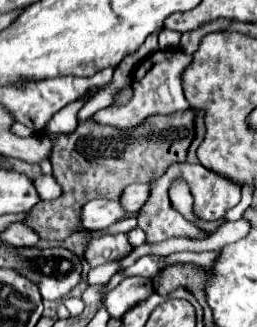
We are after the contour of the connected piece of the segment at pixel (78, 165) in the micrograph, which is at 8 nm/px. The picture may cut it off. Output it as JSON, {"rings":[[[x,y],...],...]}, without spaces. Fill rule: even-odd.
{"rings":[[[188,108],[170,116],[148,118],[136,128],[124,128],[124,132],[88,118],[84,122],[78,122],[76,130],[70,134],[52,134],[50,164],[54,178],[62,186],[62,196],[52,202],[36,204],[28,212],[24,224],[32,228],[40,236],[40,240],[64,240],[78,230],[78,212],[82,204],[86,204],[86,200],[118,200],[126,184],[148,182],[154,176],[160,176],[168,164],[184,162],[186,150],[196,136],[194,120],[196,112],[194,108]]]}

